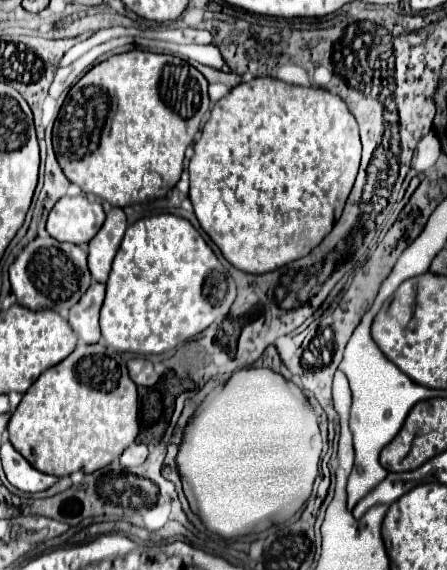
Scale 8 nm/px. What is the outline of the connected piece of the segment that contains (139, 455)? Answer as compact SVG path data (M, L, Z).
M132 443L132 445L126 447L126 451L120 455L120 465L122 465L122 467L136 467L136 465L144 463L146 457L148 457L146 445Z

